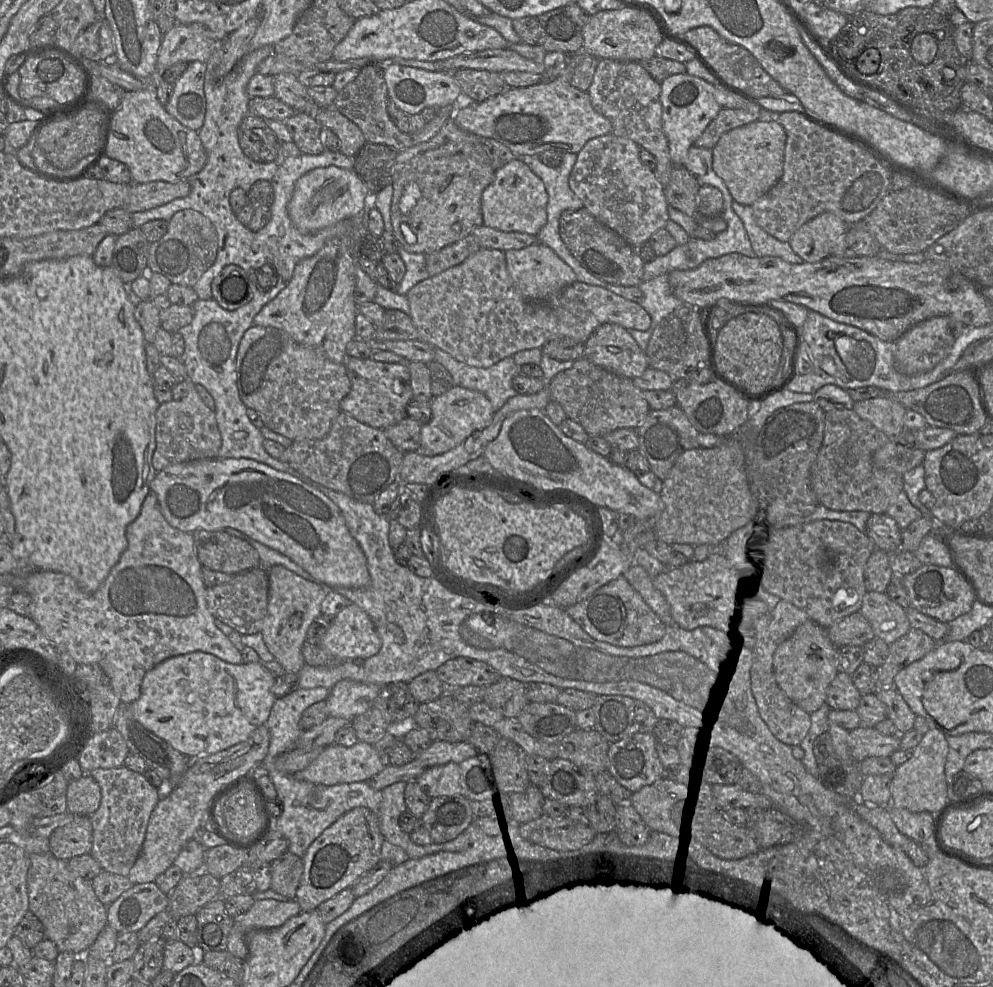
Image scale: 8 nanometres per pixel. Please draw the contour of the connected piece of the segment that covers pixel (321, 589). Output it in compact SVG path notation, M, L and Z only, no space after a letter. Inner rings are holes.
M281 565L268 569L268 580L268 604L261 634L274 660L281 664L286 673L297 674L305 665L301 650L306 642L307 630L314 619L321 615L321 603L328 588L303 579Z

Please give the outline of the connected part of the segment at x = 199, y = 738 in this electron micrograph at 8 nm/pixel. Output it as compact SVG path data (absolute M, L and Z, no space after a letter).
M195 651L166 659L146 672L140 697L129 704L136 721L168 742L182 754L197 758L225 750L245 741L259 726L265 725L276 700L272 692L275 677L263 663L230 664L218 657Z

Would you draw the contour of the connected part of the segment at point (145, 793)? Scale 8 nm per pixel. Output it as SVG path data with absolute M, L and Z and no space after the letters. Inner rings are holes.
M124 765L118 768L97 768L89 774L101 788L99 808L89 816L93 828L90 854L103 870L128 876L142 849L151 813L160 800L157 788L143 774Z

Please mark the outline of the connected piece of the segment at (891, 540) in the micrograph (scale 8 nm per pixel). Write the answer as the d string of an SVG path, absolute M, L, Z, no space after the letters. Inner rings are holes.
M871 514L865 534L873 541L876 549L886 553L901 550L902 530L887 514Z

